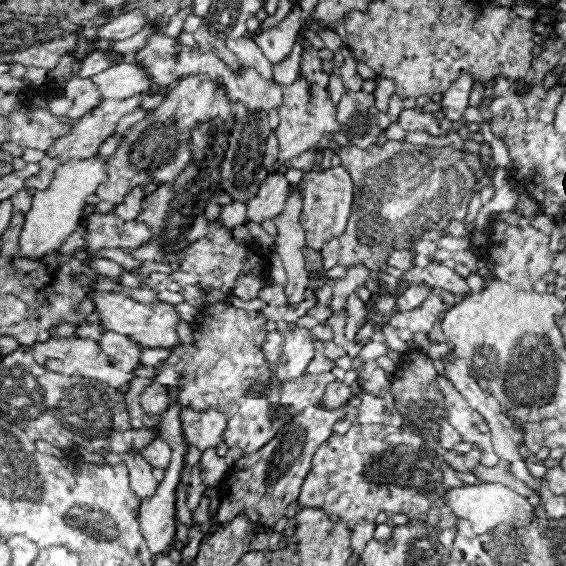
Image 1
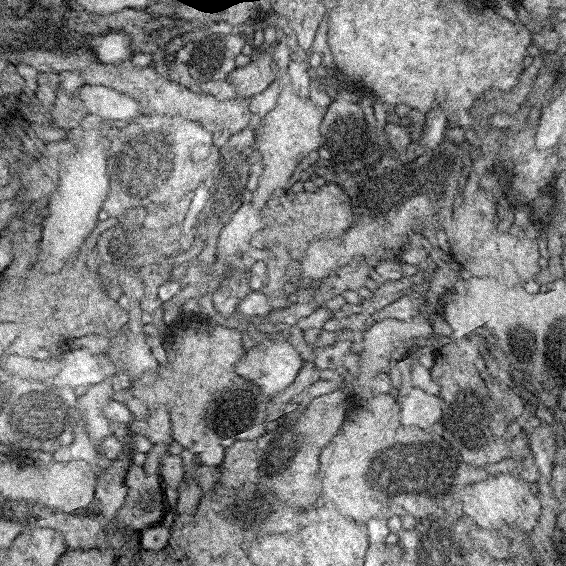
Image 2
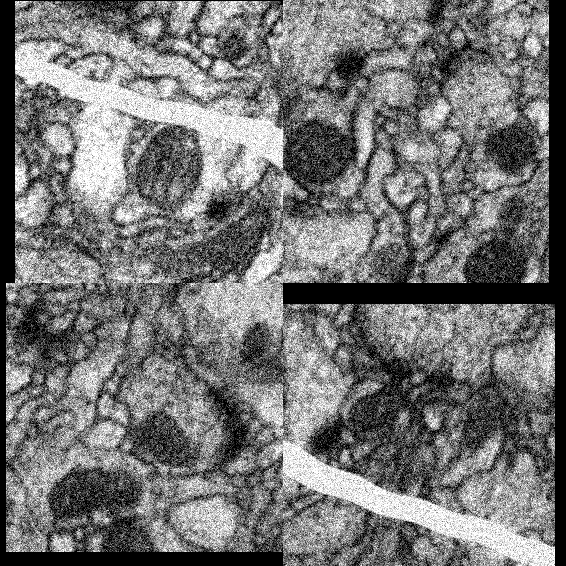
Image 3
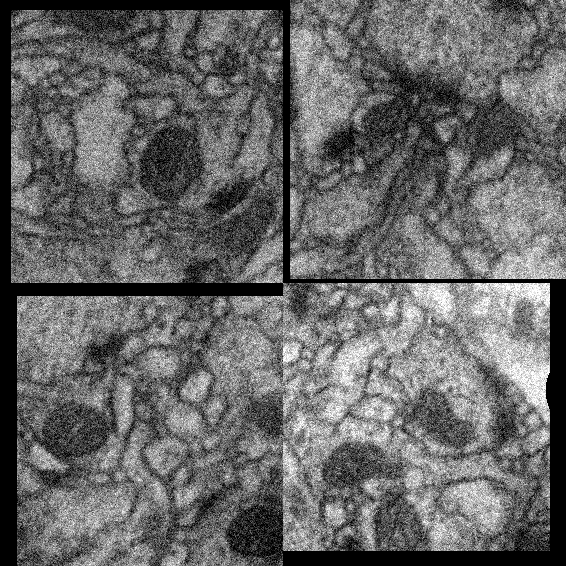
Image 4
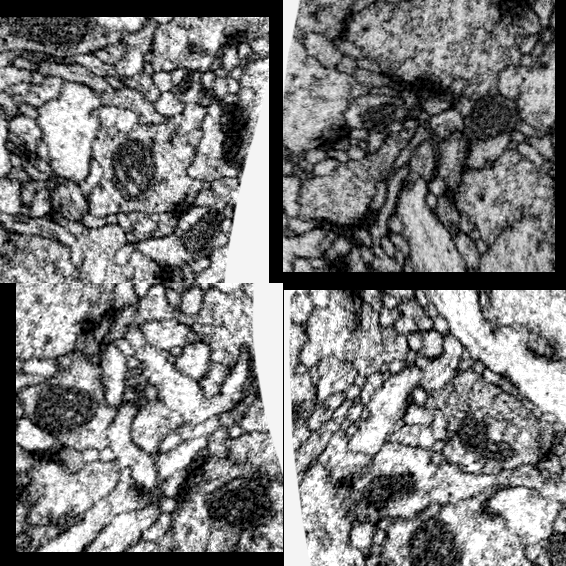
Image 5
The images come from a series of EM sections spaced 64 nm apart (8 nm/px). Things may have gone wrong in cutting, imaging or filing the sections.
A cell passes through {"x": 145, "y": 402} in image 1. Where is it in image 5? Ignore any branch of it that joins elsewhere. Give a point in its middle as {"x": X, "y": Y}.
{"x": 183, "y": 396}

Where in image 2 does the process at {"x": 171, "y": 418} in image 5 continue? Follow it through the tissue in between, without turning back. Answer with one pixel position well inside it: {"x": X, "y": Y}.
{"x": 112, "y": 447}

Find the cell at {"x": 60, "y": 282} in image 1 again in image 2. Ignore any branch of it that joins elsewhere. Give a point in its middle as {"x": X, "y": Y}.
{"x": 71, "y": 305}

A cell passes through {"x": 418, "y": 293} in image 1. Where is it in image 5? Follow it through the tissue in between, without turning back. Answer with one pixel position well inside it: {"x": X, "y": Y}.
{"x": 431, "y": 345}

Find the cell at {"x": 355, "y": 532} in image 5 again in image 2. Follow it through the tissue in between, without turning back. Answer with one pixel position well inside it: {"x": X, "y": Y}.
{"x": 377, "y": 529}

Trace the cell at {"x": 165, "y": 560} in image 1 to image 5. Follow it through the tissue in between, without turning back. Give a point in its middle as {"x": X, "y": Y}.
{"x": 158, "y": 530}

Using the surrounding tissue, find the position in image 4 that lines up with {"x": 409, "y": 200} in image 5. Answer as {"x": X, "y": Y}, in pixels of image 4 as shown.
{"x": 409, "y": 219}

